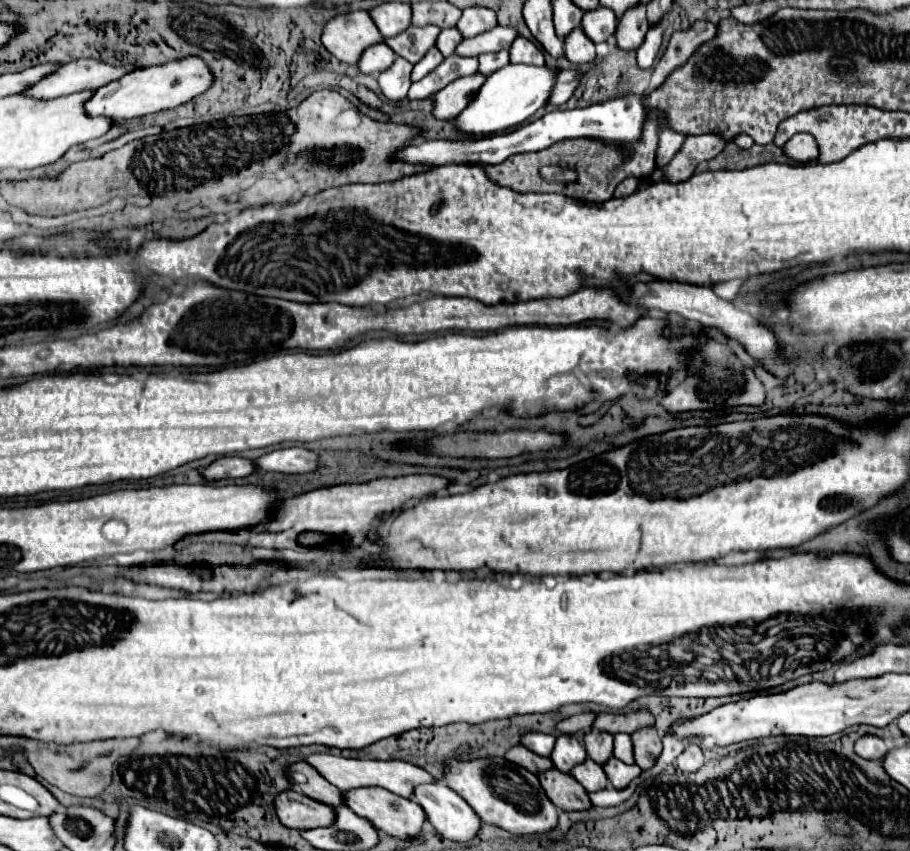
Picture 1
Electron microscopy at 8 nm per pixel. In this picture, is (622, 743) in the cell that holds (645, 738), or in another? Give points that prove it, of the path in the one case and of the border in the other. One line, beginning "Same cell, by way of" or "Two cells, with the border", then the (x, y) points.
Two cells, with the border (630, 734), (633, 743), (633, 754), (635, 764)

